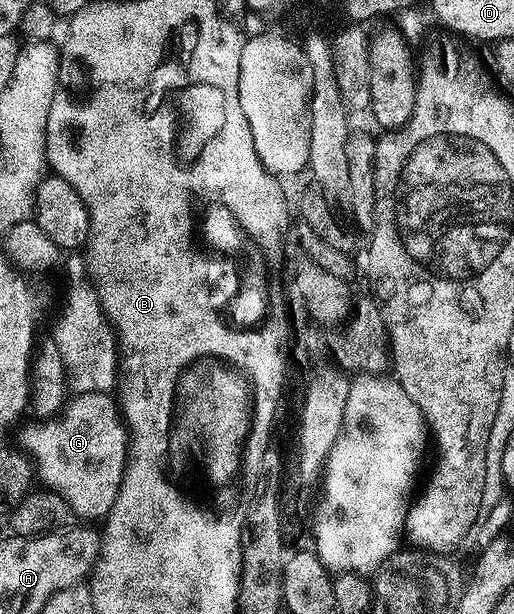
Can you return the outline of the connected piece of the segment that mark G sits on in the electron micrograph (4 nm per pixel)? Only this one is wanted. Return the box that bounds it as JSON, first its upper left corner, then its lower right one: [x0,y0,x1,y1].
[20,393,131,519]

